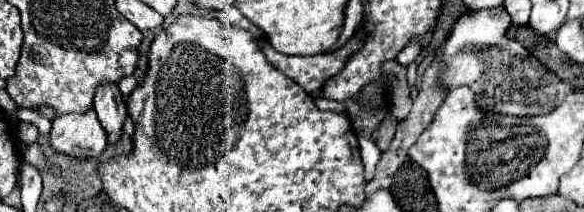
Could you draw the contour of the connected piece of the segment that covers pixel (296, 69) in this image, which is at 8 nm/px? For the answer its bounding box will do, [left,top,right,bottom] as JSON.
[258,31,364,99]

